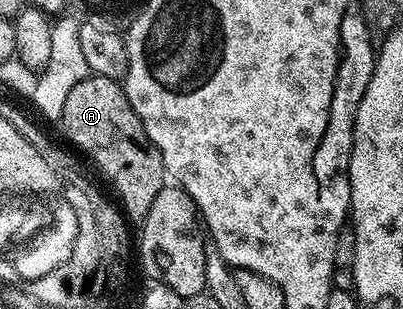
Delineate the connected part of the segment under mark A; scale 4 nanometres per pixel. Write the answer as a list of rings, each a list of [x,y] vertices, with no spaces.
[[[88,74],[87,78],[82,79],[69,92],[69,97],[65,97],[63,106],[63,118],[61,120],[63,131],[67,134],[67,139],[75,147],[80,147],[89,158],[95,162],[95,167],[115,186],[115,191],[119,194],[117,198],[118,206],[122,213],[132,224],[141,225],[149,213],[149,205],[153,205],[157,193],[165,185],[165,172],[161,153],[153,141],[145,133],[133,105],[129,105],[127,94],[124,93],[122,86],[116,80],[109,77]]]

